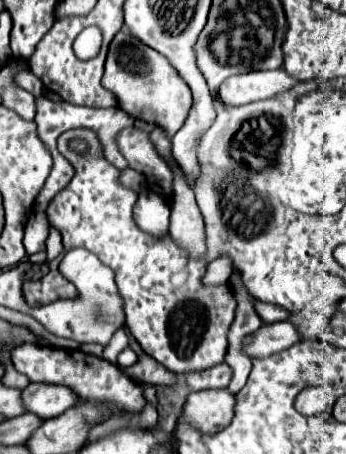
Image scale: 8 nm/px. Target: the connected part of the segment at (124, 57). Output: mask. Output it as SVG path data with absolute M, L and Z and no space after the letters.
M119 31L111 41L101 83L105 89L115 93L123 111L133 115L135 119L163 127L169 137L173 137L181 129L191 109L189 85L179 77L173 65L161 53L153 51L127 31Z

